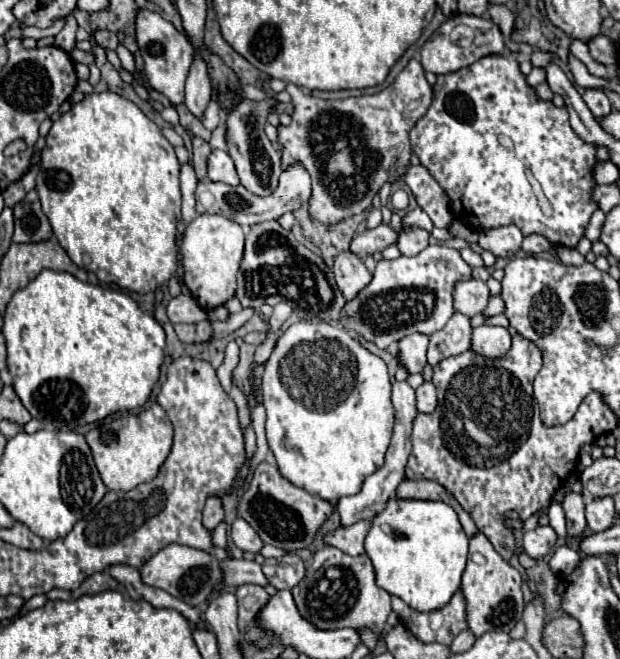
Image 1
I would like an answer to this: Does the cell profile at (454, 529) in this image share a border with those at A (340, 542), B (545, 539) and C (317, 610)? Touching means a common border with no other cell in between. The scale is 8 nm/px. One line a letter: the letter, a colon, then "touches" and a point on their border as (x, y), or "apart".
A: touches (366, 536)
B: apart
C: touches (375, 576)

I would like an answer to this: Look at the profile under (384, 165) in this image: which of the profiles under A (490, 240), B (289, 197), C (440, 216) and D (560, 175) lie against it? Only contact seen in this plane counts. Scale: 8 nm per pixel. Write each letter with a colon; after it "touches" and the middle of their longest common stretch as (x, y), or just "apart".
A: apart
B: touches (306, 172)
C: touches (403, 173)
D: touches (418, 120)

